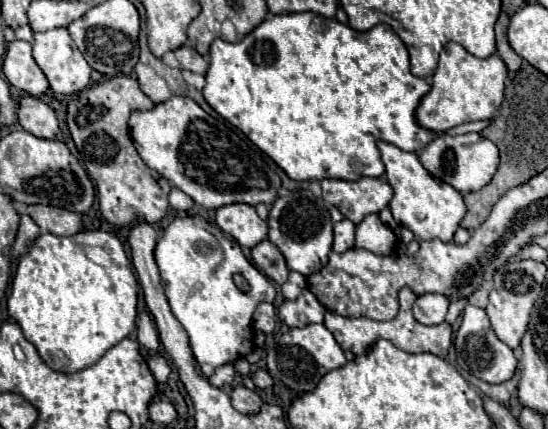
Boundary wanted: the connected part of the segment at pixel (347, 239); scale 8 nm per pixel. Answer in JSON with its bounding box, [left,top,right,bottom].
[333,220,355,252]

